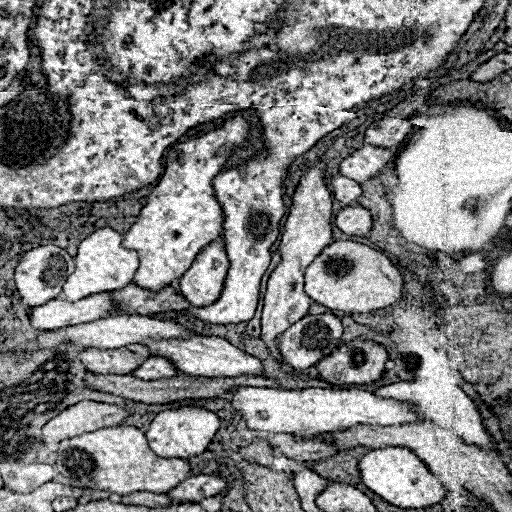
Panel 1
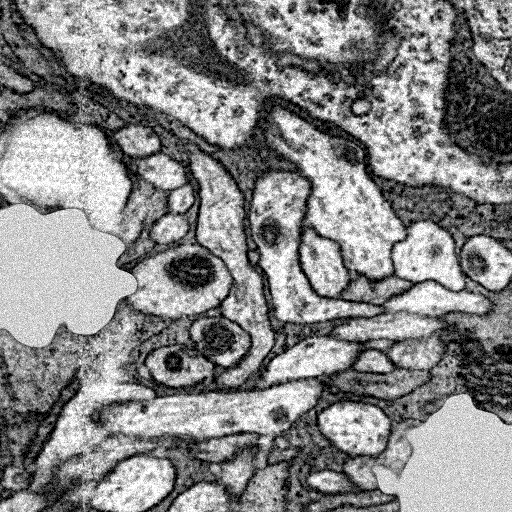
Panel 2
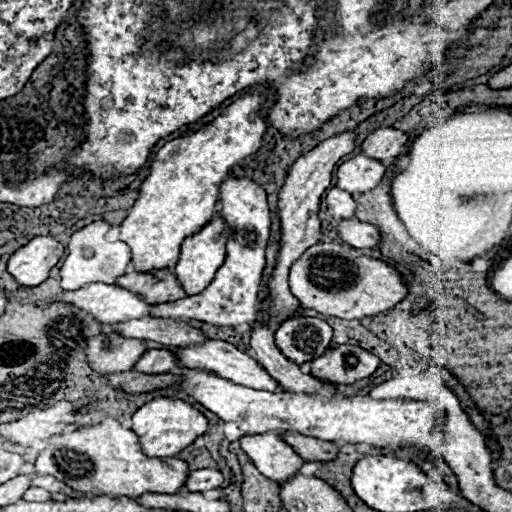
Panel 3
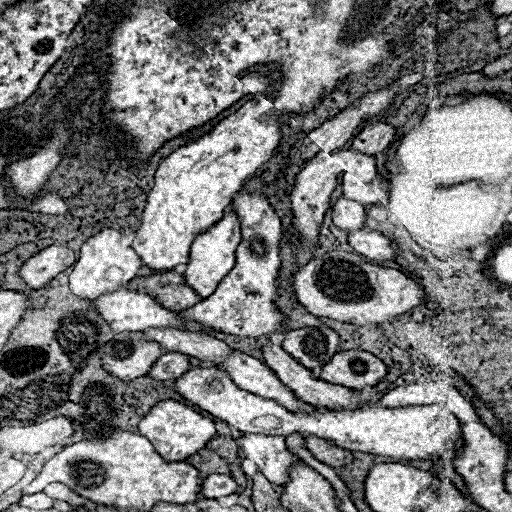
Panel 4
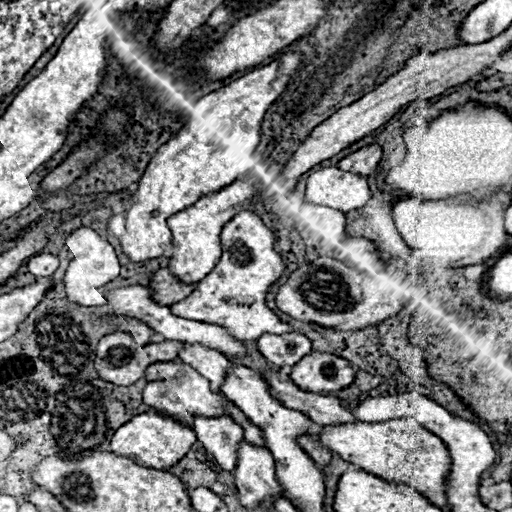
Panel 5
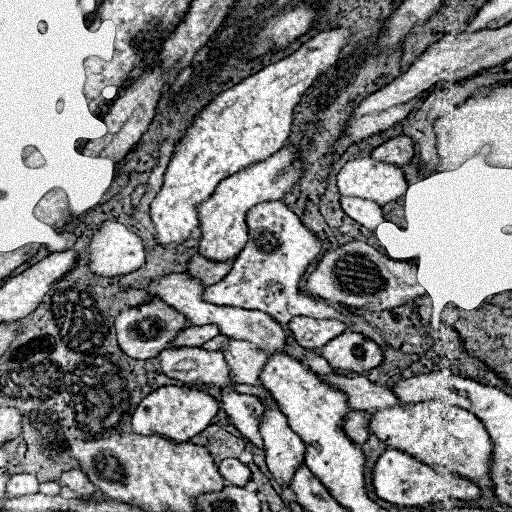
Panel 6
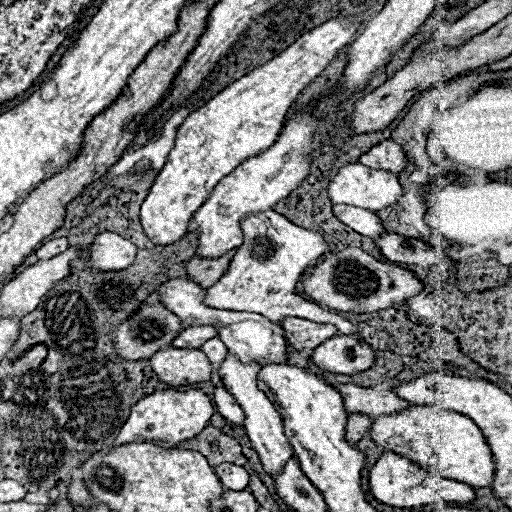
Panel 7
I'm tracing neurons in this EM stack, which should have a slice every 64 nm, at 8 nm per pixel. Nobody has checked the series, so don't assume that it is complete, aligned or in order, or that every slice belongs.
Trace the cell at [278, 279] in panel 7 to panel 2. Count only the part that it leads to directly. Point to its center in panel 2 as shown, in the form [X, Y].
[277, 203]

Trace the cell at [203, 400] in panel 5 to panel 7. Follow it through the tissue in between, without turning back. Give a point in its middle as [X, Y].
[177, 367]

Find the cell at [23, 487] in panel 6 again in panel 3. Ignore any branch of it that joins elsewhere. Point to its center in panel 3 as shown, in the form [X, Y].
[33, 495]

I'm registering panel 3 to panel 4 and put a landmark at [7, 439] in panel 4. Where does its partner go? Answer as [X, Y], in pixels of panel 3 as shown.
[0, 431]

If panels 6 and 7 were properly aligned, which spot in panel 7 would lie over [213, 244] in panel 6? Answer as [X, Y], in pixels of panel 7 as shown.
[204, 249]

